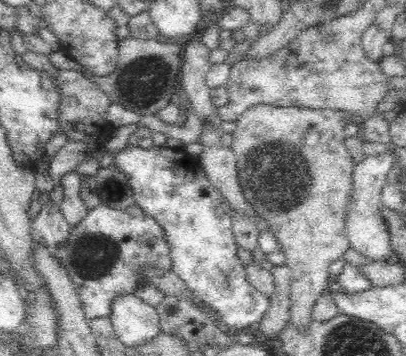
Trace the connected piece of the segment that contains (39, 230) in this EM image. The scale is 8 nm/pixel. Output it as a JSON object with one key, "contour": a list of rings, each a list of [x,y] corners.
{"contour":[[[51,198],[42,205],[40,212],[32,218],[31,233],[34,241],[50,249],[59,249],[69,239],[70,225],[65,221],[60,206]]]}

